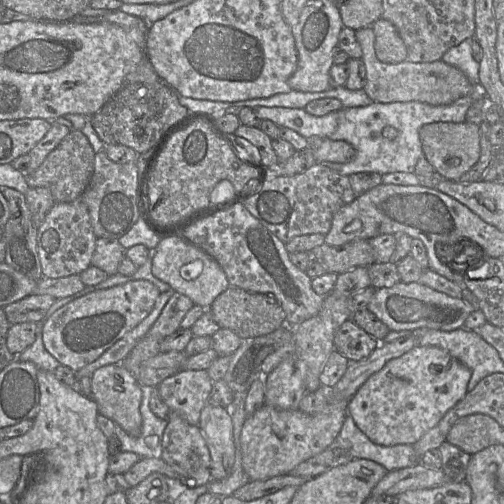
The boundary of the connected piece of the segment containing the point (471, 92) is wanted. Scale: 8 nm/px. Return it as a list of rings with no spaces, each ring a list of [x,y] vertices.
[[[371,27],[355,31],[356,39],[362,48],[362,57],[366,69],[364,91],[374,101],[380,103],[417,101],[433,106],[452,104],[463,97],[483,95],[479,87],[472,84],[458,68],[443,60],[427,63],[403,61],[397,64],[381,62],[374,49],[375,35]]]

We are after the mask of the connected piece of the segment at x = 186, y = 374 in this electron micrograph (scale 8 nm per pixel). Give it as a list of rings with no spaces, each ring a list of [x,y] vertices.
[[[181,369],[165,378],[157,388],[170,411],[179,414],[187,423],[199,426],[212,384],[206,370]]]

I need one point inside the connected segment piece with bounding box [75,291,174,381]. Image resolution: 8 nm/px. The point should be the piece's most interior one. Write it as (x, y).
(118, 351)

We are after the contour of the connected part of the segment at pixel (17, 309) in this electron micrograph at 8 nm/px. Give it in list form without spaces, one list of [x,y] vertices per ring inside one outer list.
[[[30,294],[21,300],[5,306],[3,309],[10,324],[23,322],[39,322],[46,317],[46,313],[55,298],[50,295]]]

